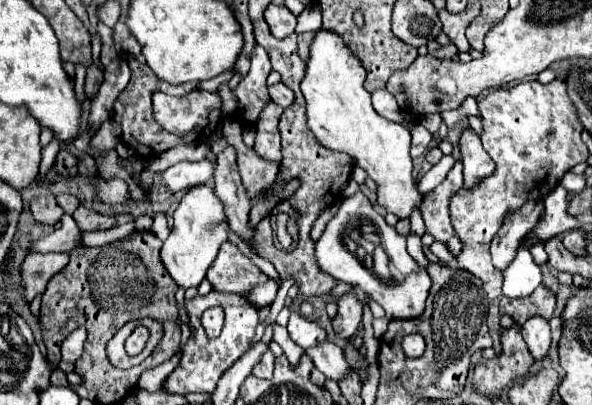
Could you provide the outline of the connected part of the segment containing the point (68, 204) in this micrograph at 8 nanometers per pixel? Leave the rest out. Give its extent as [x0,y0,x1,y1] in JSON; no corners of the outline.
[56,194,78,214]

